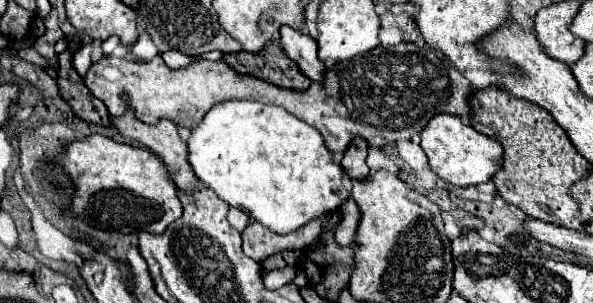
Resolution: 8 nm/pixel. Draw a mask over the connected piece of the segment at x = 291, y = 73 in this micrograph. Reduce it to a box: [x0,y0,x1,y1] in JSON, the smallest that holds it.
[223,42,311,90]

